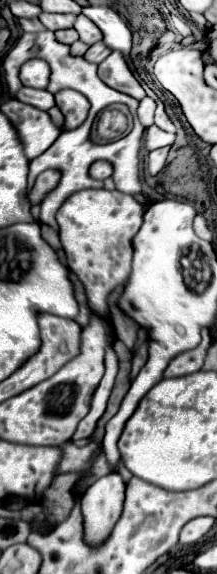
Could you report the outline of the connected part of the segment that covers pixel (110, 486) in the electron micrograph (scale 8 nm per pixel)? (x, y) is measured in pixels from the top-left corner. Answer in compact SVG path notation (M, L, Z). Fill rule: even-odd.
M119 474L97 478L81 496L81 514L85 528L85 544L97 548L111 536L121 518L125 502L125 482Z

